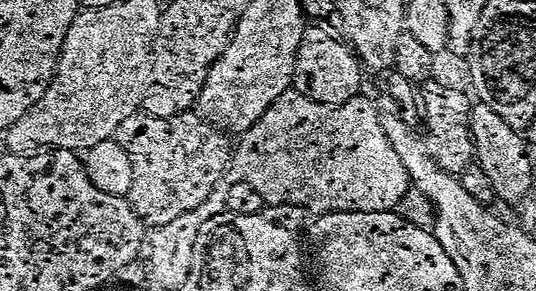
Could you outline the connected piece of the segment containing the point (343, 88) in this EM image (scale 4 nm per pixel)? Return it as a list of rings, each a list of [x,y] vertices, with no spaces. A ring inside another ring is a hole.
[[[306,27],[297,51],[293,75],[293,88],[299,94],[311,98],[311,102],[327,106],[343,106],[356,96],[362,95],[361,72],[363,73],[361,61],[344,39],[336,40],[325,28]]]

